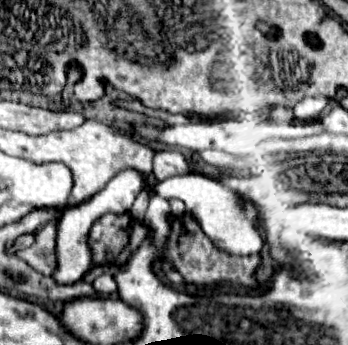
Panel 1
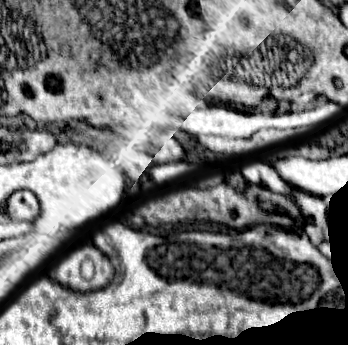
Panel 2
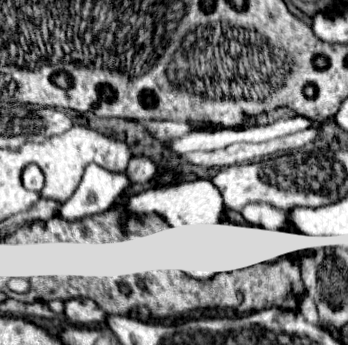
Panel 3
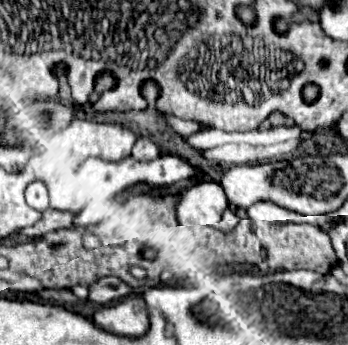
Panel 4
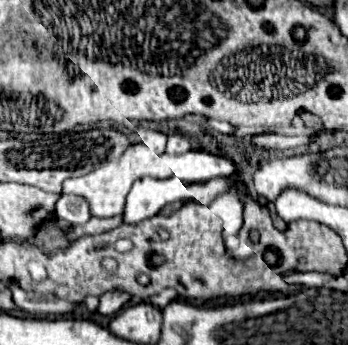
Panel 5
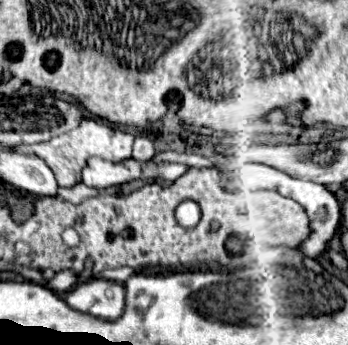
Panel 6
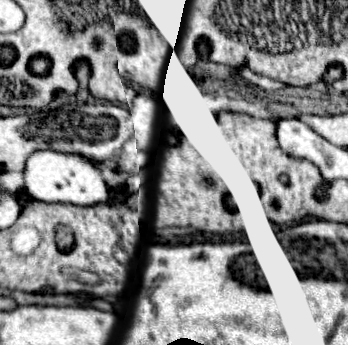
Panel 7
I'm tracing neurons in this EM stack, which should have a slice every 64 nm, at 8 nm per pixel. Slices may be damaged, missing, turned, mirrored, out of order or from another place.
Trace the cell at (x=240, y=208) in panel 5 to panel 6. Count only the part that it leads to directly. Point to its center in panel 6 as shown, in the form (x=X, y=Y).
(x=189, y=215)

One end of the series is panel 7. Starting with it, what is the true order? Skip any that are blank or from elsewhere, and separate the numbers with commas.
7, 6, 5, 4, 3, 2, 1

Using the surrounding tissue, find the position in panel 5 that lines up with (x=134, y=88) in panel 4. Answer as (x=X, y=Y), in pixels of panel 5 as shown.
(x=160, y=92)

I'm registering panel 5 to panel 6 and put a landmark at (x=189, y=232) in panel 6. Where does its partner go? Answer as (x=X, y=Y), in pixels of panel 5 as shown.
(x=241, y=257)

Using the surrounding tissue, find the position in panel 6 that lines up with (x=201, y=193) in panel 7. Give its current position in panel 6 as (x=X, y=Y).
(x=181, y=225)

